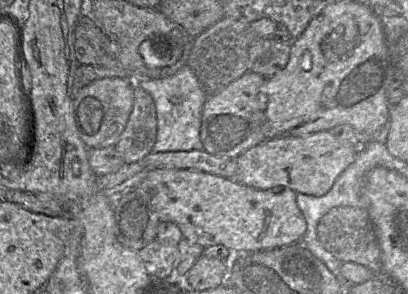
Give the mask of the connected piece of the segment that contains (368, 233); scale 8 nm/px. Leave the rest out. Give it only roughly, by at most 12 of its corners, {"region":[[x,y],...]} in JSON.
{"region":[[335,207],[317,226],[342,263],[379,272],[381,249],[367,209]]}

